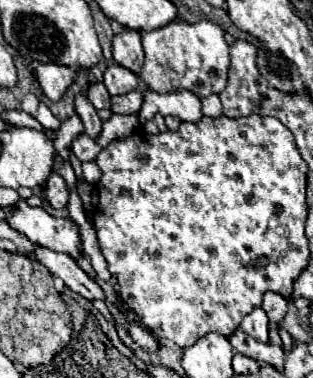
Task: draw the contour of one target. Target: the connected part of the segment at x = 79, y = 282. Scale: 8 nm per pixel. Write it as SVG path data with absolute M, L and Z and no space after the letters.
M38 246L38 250L36 250L32 260L42 262L54 276L62 278L64 284L72 292L76 292L76 294L80 294L80 296L84 296L88 300L92 300L92 298L94 300L106 300L104 290L70 256Z

